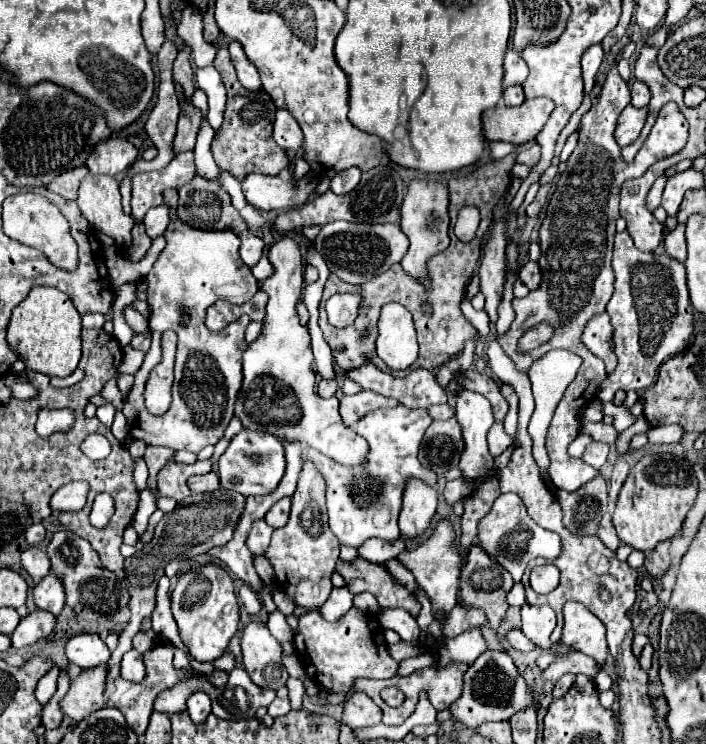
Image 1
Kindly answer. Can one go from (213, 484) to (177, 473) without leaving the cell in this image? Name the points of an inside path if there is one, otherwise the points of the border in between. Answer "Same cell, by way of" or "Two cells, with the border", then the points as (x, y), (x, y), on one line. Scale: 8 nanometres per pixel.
Two cells, with the border (192, 493), (192, 490), (189, 488), (189, 485), (187, 484), (188, 479), (194, 475), (206, 474), (209, 470), (211, 470)

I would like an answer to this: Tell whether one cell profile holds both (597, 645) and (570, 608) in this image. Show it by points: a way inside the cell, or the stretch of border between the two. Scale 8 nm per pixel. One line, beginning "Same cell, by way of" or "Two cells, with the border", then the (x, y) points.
Same cell, by way of (595, 638)

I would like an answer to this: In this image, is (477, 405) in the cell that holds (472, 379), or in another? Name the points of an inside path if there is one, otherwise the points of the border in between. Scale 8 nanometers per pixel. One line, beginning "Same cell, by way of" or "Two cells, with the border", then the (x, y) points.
Two cells, with the border (460, 388), (471, 389), (472, 391), (478, 392), (479, 394), (485, 396), (485, 398), (487, 398), (487, 400), (492, 404), (494, 421)

